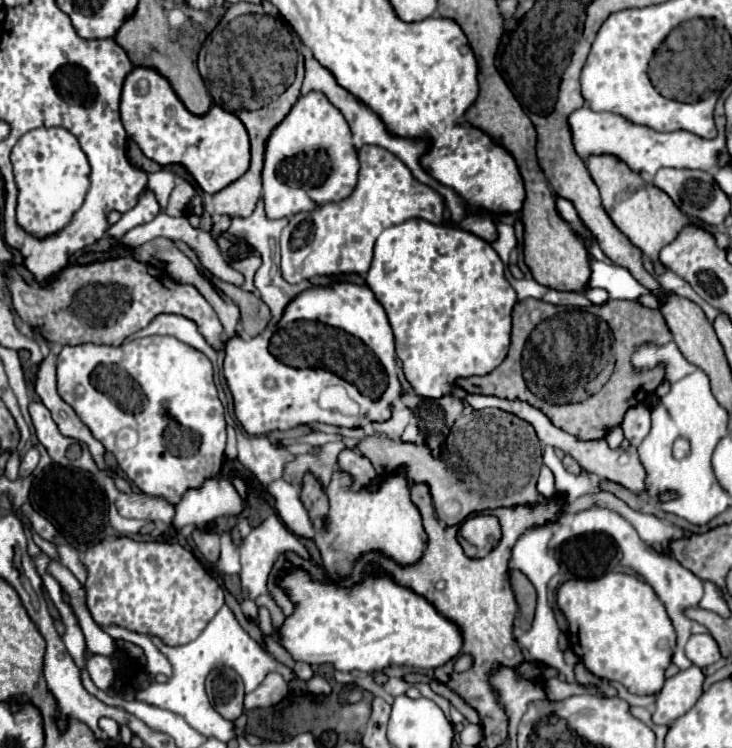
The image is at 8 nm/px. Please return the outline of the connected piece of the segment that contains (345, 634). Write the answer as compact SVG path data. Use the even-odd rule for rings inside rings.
M291 571L285 575L281 585L297 603L295 613L287 617L285 625L281 627L281 645L293 655L295 661L305 661L309 665L331 663L339 671L377 671L387 665L437 669L461 653L463 635L459 627L447 617L439 615L439 611L427 599L421 599L417 593L393 583L389 577L381 577L379 581L365 579L353 589L341 589L339 585L311 581L305 571Z

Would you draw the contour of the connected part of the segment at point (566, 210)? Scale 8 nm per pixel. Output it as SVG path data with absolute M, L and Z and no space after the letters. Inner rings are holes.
M557 197L557 211L559 211L559 215L561 215L575 231L579 231L579 235L587 235L587 229L581 229L581 219L579 219L579 215L577 215L577 209L575 209L575 205L573 205L569 199Z

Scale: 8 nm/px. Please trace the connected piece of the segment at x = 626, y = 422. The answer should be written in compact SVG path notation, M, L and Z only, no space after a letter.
M643 405L631 407L623 417L621 429L625 433L625 439L629 439L629 443L633 447L637 447L645 439L645 435L649 433L649 429L651 429L649 407L643 407Z

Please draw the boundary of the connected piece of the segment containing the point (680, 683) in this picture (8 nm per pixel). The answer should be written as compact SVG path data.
M693 665L665 681L665 687L657 693L653 723L669 725L685 711L689 711L703 693L703 671Z

